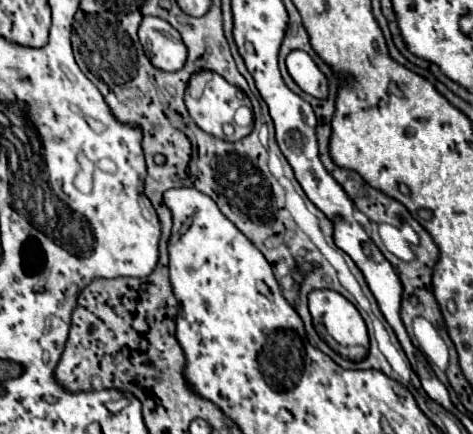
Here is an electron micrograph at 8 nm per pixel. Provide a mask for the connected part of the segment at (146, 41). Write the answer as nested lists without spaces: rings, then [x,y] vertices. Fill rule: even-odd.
[[[145,16],[139,26],[139,42],[149,60],[165,72],[181,70],[187,60],[187,46],[181,34],[163,18]]]

